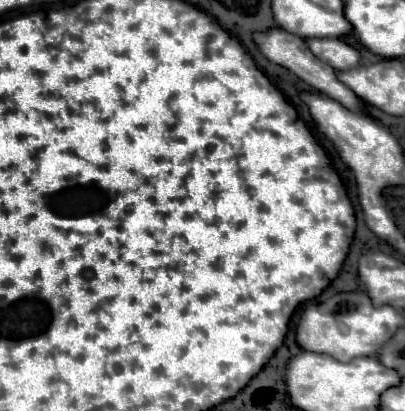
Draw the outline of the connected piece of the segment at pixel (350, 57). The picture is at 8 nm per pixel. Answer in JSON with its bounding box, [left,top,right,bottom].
[307,38,359,70]

